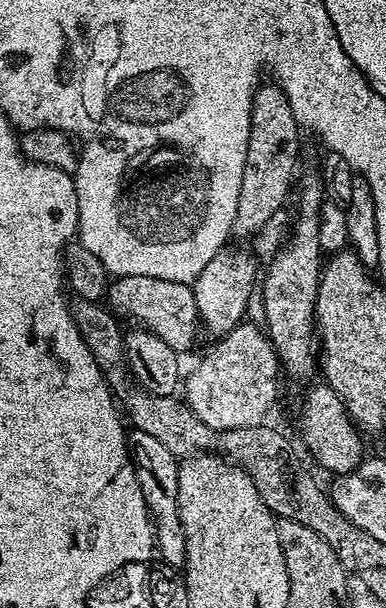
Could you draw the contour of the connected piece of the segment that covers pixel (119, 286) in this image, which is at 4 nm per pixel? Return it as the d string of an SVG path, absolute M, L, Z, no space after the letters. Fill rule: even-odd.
M126 275L109 283L106 295L109 307L123 319L136 320L143 329L150 331L171 346L174 352L184 354L200 333L200 321L195 294L191 285L168 282L167 279L148 275Z

